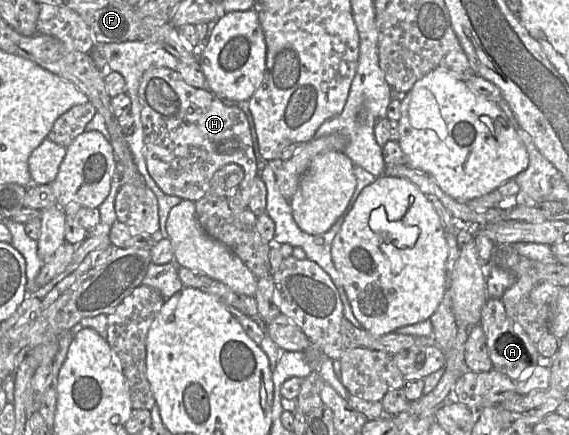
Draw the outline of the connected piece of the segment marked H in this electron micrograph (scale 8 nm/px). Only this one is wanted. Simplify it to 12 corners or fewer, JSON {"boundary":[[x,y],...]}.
{"boundary":[[169,68],[139,86],[144,150],[164,193],[196,202],[229,163],[248,208],[246,114]]}

